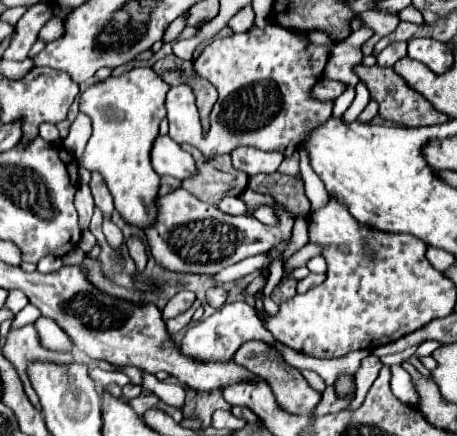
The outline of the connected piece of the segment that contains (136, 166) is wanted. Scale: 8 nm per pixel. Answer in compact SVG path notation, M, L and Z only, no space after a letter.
M136 67L118 77L90 85L80 95L80 111L90 115L92 135L80 157L82 167L102 173L114 197L116 211L132 225L144 229L154 221L154 199L160 177L150 165L150 149L158 137L160 121L166 117L164 101L170 87L154 75L152 67Z

